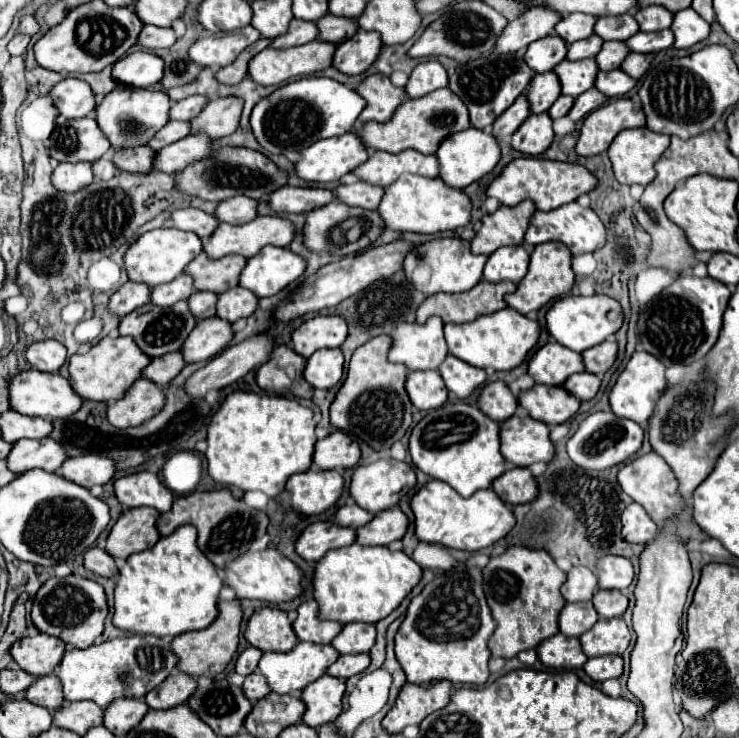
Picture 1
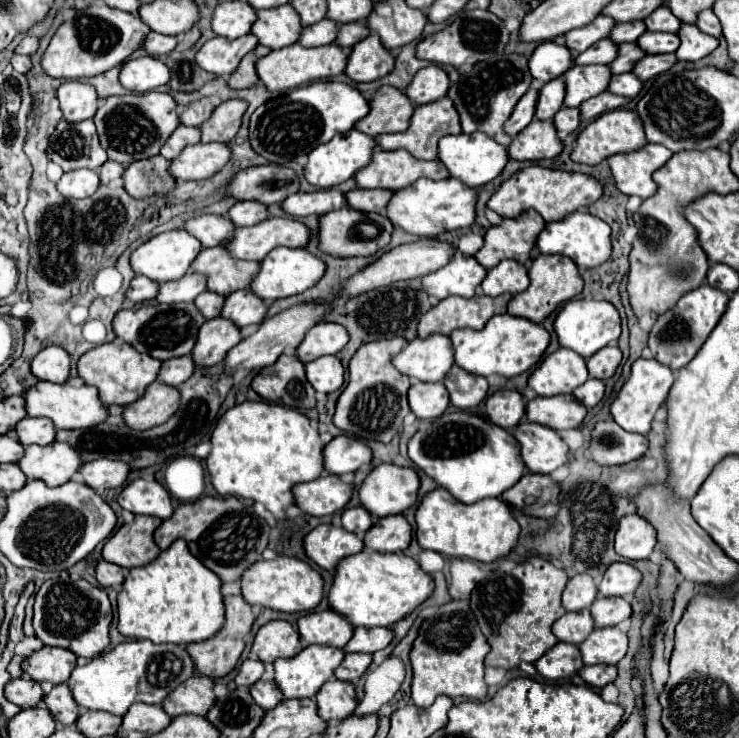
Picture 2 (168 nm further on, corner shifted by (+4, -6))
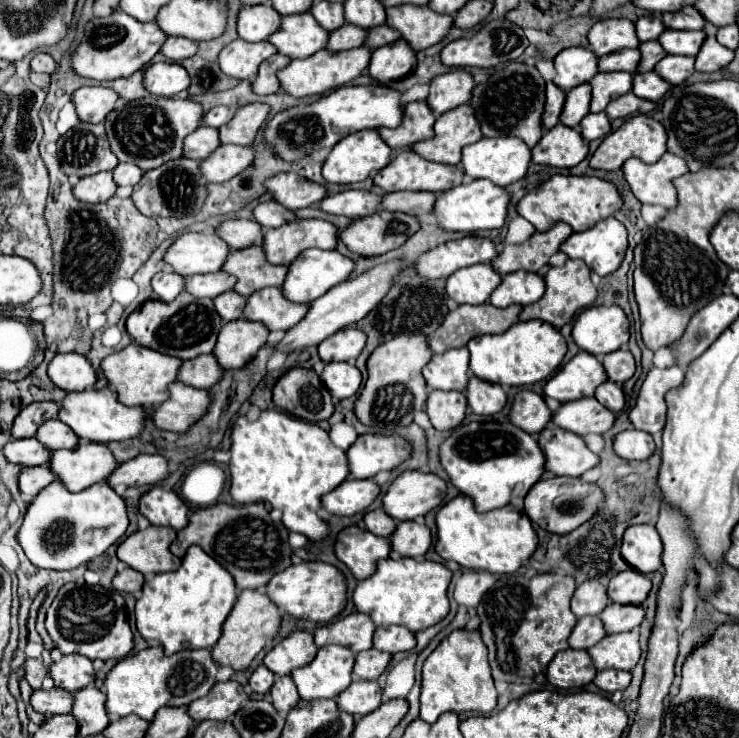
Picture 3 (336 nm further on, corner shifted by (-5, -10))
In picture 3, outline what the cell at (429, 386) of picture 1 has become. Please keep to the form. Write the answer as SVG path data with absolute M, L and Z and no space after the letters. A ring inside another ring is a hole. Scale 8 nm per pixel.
M433 390L427 400L427 414L437 430L457 428L467 412L467 398L463 392Z

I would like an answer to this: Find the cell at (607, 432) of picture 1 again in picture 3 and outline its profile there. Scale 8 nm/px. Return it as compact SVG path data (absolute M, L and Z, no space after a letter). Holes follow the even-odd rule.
M625 430L615 436L613 448L625 460L647 460L655 450L655 442L647 432Z

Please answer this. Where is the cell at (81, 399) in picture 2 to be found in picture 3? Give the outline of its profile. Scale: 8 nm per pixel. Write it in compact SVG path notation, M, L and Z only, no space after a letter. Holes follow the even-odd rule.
M111 388L101 390L83 390L83 392L69 392L63 402L59 402L59 420L71 426L71 430L81 438L89 442L119 442L139 436L139 432L145 426L145 410L141 406L129 408L119 402L117 392Z

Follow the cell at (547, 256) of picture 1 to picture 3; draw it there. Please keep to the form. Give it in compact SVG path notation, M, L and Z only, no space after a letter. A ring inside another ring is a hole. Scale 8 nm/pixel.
M567 260L563 266L549 268L549 272L545 276L545 284L547 284L547 290L545 290L543 298L539 302L529 304L529 306L523 308L523 312L519 316L523 322L525 320L533 320L533 318L539 318L543 322L549 322L555 328L561 328L579 310L589 308L595 302L595 298L597 298L597 288L591 282L591 270L587 268L587 264L583 264L583 260Z

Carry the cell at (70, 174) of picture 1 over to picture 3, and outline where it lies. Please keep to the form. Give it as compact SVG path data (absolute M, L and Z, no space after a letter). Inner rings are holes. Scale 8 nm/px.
M99 172L95 176L85 176L79 180L79 184L73 188L73 194L81 202L107 202L117 190L117 184L113 180L111 172Z

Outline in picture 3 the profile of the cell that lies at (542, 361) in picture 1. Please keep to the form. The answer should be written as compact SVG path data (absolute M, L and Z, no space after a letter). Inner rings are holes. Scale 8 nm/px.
M581 350L547 380L543 390L545 396L551 396L559 402L569 402L583 396L593 396L595 388L605 380L607 372L603 364L595 356Z

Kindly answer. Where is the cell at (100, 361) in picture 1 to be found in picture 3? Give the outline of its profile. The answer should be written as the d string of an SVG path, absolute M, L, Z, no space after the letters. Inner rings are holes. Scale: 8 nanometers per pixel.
M129 344L121 352L115 352L107 356L101 364L103 374L107 376L109 384L115 386L119 400L127 406L155 406L169 398L167 386L177 380L177 372L181 368L181 360L175 360L173 356L165 356L161 352L155 352L151 348L143 348L139 344Z

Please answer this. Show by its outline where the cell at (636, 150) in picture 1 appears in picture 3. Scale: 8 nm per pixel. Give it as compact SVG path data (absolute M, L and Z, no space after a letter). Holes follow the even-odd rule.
M665 152L663 158L655 164L645 164L639 158L629 158L623 164L625 180L629 182L637 200L641 204L657 204L663 208L675 208L677 190L673 180L687 172L687 164L669 152Z

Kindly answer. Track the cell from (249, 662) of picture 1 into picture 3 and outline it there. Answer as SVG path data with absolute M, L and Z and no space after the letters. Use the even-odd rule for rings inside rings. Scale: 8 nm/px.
M261 664L261 666L251 674L251 678L249 678L249 686L251 686L253 692L257 692L257 694L265 694L265 692L271 690L273 680L275 680L275 674L273 674L269 668L265 668L265 666Z

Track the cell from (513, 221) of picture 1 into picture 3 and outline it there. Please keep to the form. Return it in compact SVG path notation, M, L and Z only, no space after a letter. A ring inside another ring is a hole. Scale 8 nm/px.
M557 222L547 232L535 232L523 244L505 244L503 252L491 264L501 276L517 270L537 272L549 262L555 252L559 252L559 246L563 244L563 240L567 240L571 232L571 226L567 226L565 222Z

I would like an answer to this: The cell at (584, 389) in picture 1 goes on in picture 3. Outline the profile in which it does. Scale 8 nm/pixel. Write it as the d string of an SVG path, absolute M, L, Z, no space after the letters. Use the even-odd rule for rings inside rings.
M611 380L603 382L597 392L595 392L595 398L605 406L609 408L611 412L619 412L623 406L625 406L625 394L623 394L623 388Z

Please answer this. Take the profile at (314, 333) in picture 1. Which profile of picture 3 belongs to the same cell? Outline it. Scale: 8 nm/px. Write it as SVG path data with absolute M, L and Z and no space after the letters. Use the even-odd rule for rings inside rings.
M343 328L319 344L319 356L323 362L347 362L357 358L365 348L365 332L359 328Z

